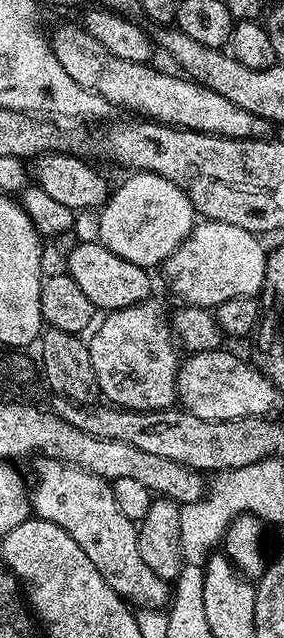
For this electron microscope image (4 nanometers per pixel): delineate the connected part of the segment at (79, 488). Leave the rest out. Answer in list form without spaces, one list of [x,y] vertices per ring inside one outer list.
[[[40,456],[35,459],[36,462],[36,483],[31,483],[30,486],[30,501],[35,514],[35,517],[42,519],[42,521],[50,521],[58,526],[58,528],[64,529],[74,540],[77,541],[78,546],[82,548],[83,552],[86,552],[86,556],[90,558],[94,567],[102,574],[103,580],[118,594],[120,598],[131,604],[136,608],[143,608],[146,610],[159,610],[167,607],[170,602],[170,586],[167,581],[158,576],[154,576],[154,572],[150,572],[150,568],[146,568],[146,560],[142,560],[142,552],[140,551],[140,535],[138,533],[137,523],[126,520],[126,516],[122,516],[122,512],[118,508],[118,500],[114,500],[114,492],[112,491],[112,483],[105,480],[105,478],[99,478],[94,476],[90,472],[86,472],[82,468],[72,466],[69,462],[59,462],[57,458],[47,458]]]

